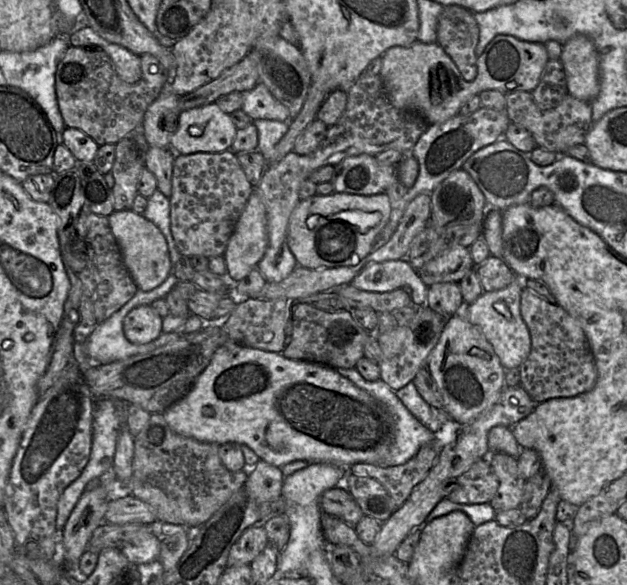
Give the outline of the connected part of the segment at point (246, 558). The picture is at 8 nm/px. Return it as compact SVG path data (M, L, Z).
M254 525L246 529L232 546L227 567L251 565L253 560L267 547L268 543L269 540L263 525Z

